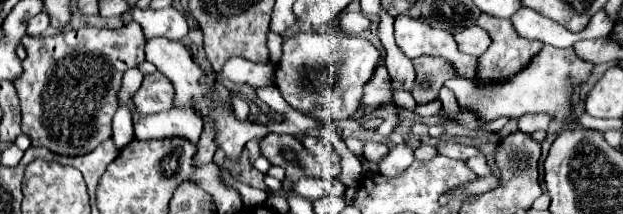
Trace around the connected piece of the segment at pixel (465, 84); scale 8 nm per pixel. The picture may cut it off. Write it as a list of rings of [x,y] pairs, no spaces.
[[[543,45],[543,49],[513,77],[505,81],[481,81],[481,79],[449,79],[445,87],[455,93],[461,111],[471,111],[481,123],[495,121],[499,117],[521,117],[525,113],[547,113],[555,121],[567,121],[571,115],[573,89],[587,83],[593,71],[593,63],[581,59],[575,49],[557,49]]]

